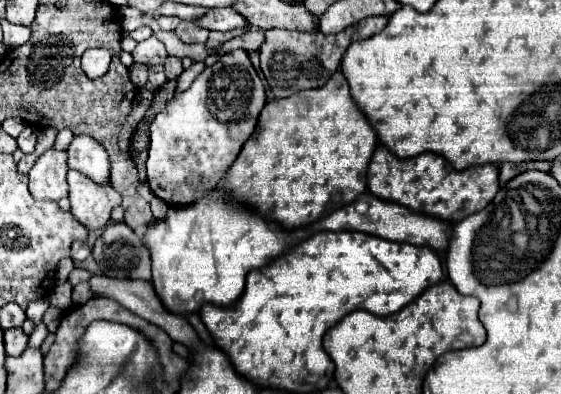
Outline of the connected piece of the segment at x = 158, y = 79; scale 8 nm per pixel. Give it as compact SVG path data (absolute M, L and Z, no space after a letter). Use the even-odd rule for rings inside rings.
M151 67L148 71L148 81L147 84L154 86L156 88L161 88L167 81L163 68L161 67Z

